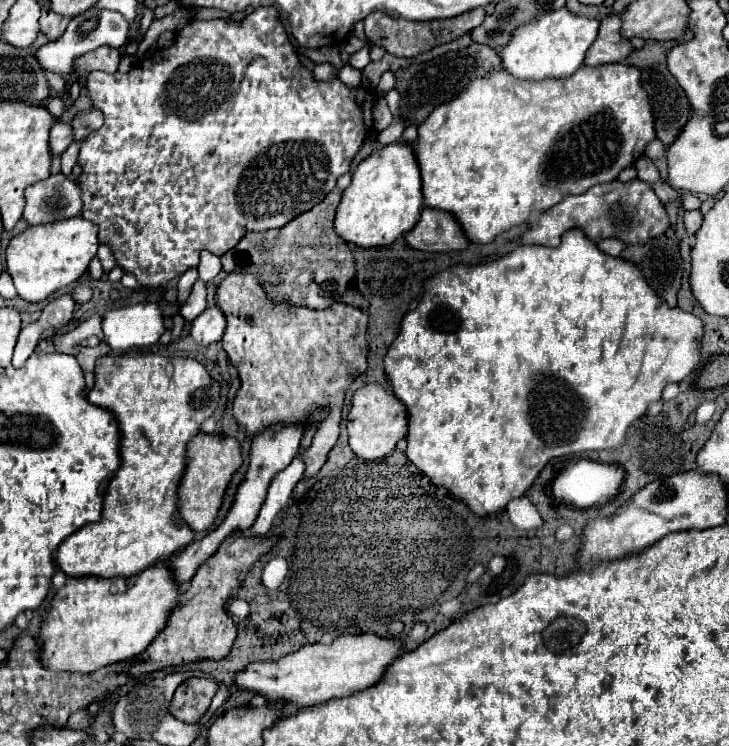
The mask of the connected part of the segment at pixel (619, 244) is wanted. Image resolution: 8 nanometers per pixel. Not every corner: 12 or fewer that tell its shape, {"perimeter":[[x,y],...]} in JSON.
{"perimeter":[[602,239],[598,247],[608,255],[620,255],[626,245],[622,239]]}

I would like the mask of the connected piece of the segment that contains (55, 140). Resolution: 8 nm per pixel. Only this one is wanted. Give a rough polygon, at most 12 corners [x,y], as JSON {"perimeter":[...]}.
{"perimeter":[[56,121],[50,131],[52,155],[64,153],[74,141],[70,123]]}

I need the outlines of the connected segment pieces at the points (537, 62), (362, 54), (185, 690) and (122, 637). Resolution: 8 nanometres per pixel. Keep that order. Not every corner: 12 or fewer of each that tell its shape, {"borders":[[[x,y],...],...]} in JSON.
{"borders":[[[568,9],[516,29],[500,51],[516,79],[564,79],[598,21]],[[368,47],[350,57],[352,67],[364,69],[370,63]],[[186,679],[174,693],[170,713],[198,722],[218,685]],[[156,563],[68,577],[42,625],[42,663],[90,673],[132,659],[184,593]]]}

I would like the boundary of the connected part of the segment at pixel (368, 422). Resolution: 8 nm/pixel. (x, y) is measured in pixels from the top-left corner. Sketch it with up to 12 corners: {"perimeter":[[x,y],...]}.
{"perimeter":[[382,385],[352,397],[352,451],[386,457],[408,431],[406,409]]}

